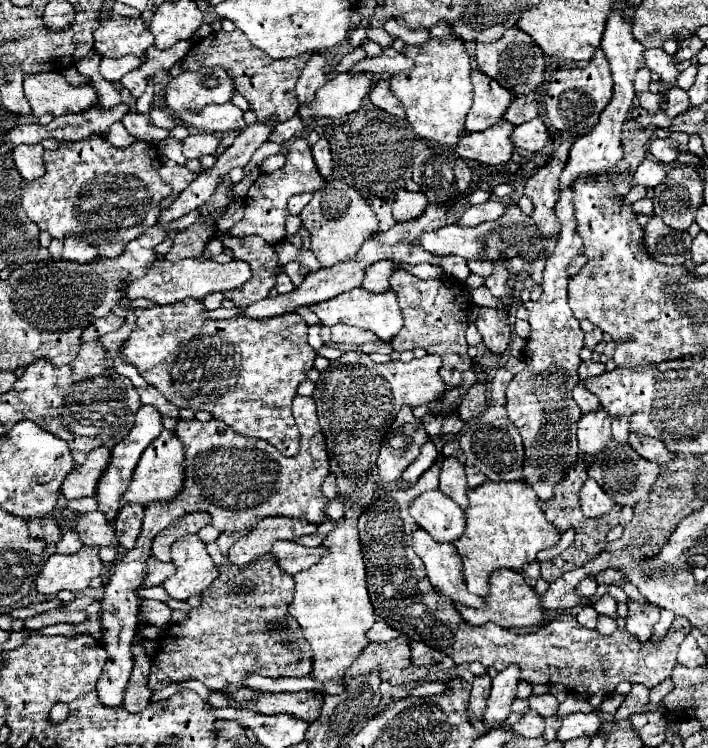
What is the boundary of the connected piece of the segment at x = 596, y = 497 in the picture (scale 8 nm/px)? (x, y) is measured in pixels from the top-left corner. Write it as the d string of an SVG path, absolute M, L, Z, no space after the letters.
M588 478L580 490L580 506L584 516L588 518L598 518L604 516L606 512L610 512L610 508L614 506L612 500L606 496L606 492L596 484L596 480Z

